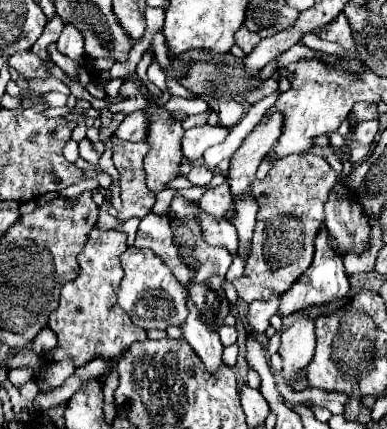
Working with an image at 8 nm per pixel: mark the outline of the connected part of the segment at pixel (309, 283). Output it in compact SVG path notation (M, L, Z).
M323 225L317 233L315 239L315 255L313 255L313 263L309 267L309 271L305 271L305 275L301 275L301 279L297 279L297 283L293 283L293 287L281 297L281 307L279 313L281 317L287 317L289 313L307 309L311 305L321 305L321 303L331 303L331 301L339 301L341 297L347 297L349 293L349 279L347 273L343 269L343 259L341 255L335 253L335 249L329 245L329 231Z

